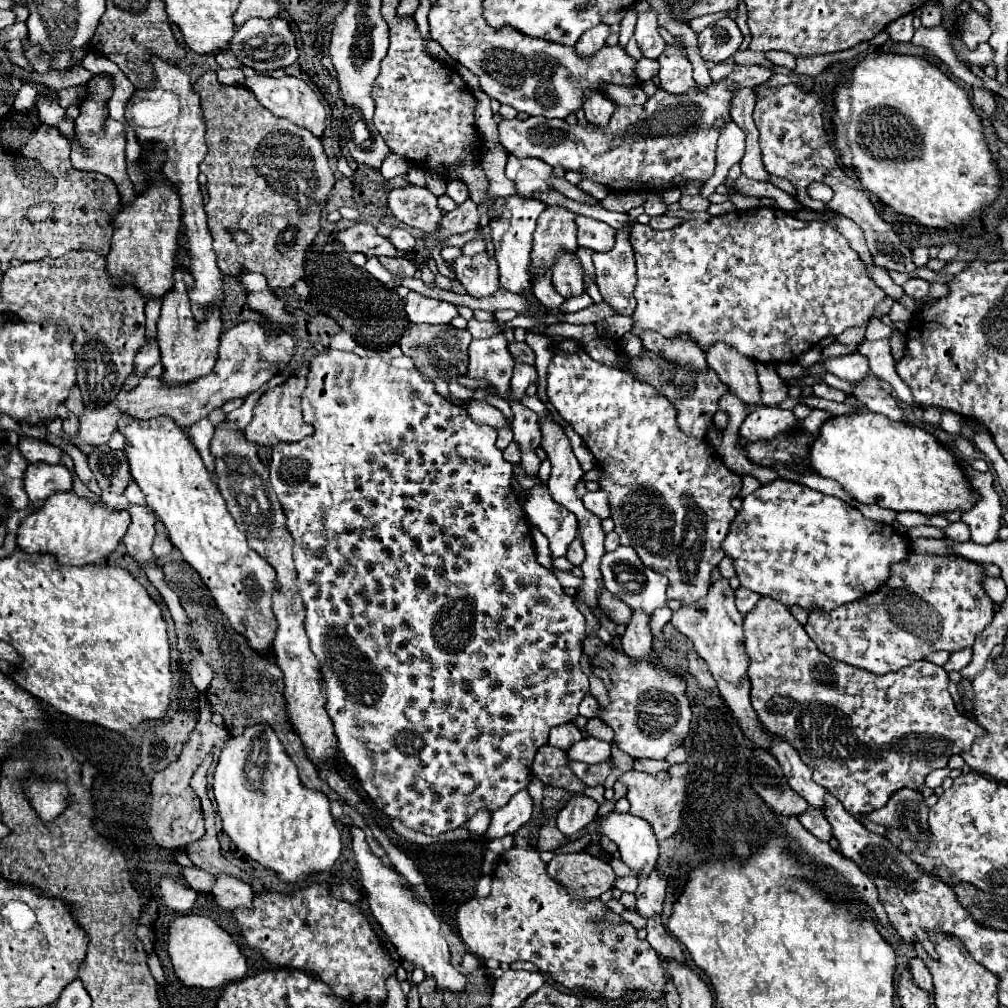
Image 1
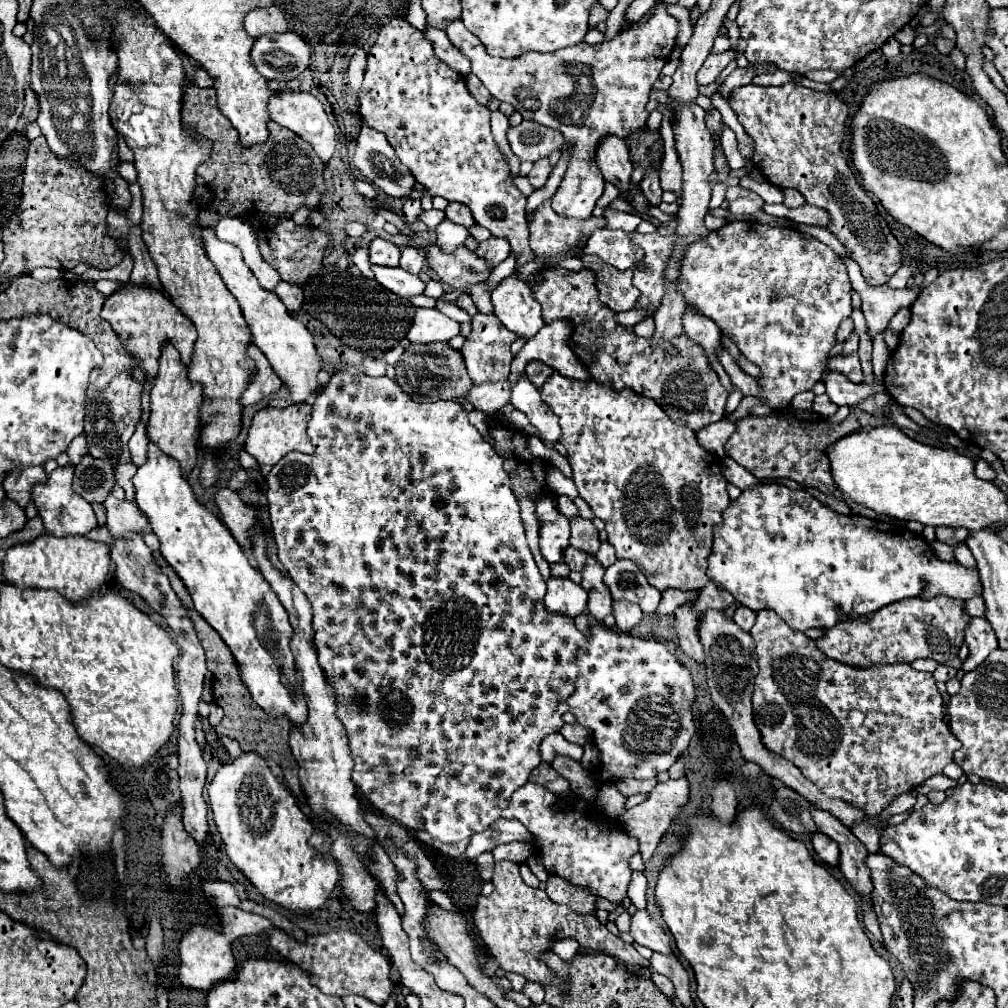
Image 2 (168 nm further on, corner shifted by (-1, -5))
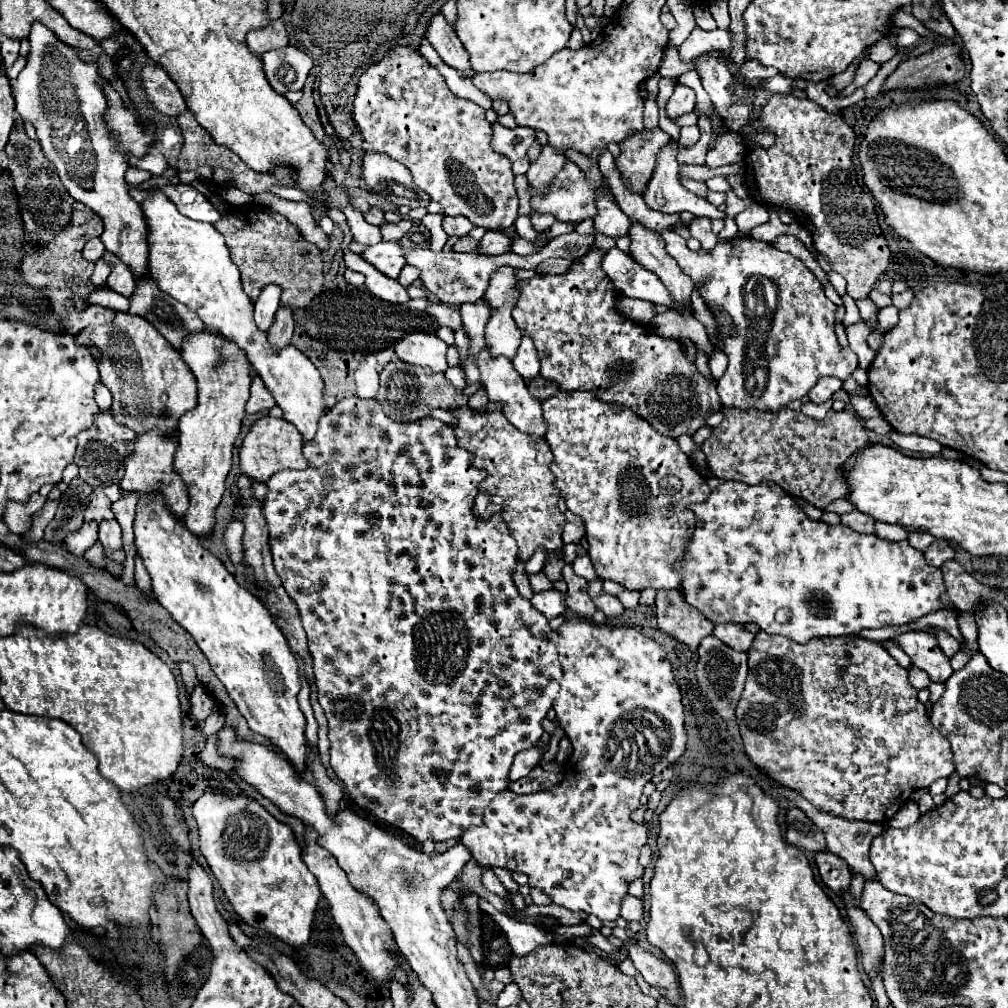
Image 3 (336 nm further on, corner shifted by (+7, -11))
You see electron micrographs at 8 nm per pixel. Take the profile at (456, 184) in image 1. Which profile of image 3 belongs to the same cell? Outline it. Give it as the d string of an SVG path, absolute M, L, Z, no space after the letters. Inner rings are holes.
M444 217L444 231L448 233L448 235L458 235L458 237L464 237L464 235L468 235L468 231L470 229L474 229L474 225L468 221L468 219L464 219L464 217Z

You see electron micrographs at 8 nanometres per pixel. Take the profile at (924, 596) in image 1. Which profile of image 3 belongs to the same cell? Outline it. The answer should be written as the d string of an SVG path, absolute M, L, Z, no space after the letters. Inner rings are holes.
M928 627L924 631L906 631L894 641L910 657L912 665L926 671L932 681L946 681L954 673L950 659L942 653L936 641L936 627Z

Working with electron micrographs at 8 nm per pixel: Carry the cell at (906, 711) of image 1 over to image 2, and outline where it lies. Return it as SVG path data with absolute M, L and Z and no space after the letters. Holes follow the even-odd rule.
M758 611L756 623L752 627L752 639L756 643L756 657L758 657L758 665L760 671L756 675L756 685L754 685L754 695L752 695L752 705L754 705L754 723L758 727L758 731L762 733L762 743L768 751L778 753L780 757L792 761L792 765L796 765L806 779L810 779L814 785L818 785L818 789L828 795L828 797L840 797L852 805L858 805L866 815L876 817L880 815L898 795L916 789L922 781L926 781L932 775L942 773L942 769L952 763L952 753L960 747L960 741L950 733L948 723L944 719L944 705L942 705L942 695L936 687L936 681L932 677L932 673L924 673L924 671L914 671L910 665L904 663L896 663L896 665L874 665L872 669L856 669L854 665L844 665L840 661L832 661L828 657L822 657L816 661L816 643L812 639L808 639L802 631L792 631L774 611Z

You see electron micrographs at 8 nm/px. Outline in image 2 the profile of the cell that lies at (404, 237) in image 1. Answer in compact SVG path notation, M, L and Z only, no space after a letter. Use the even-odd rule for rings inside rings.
M408 247L408 249L402 249L402 257L400 257L400 267L402 269L406 269L408 273L414 273L414 275L418 275L420 271L422 271L422 267L424 267L424 255L420 255L420 251L418 249L412 249L412 247Z

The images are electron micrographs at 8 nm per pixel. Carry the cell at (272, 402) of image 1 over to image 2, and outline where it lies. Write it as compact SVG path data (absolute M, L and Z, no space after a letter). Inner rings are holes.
M290 405L286 409L262 409L252 419L252 427L248 431L244 449L252 457L256 457L260 465L276 465L290 451L314 453L314 447L306 435L308 417L310 417L310 405Z

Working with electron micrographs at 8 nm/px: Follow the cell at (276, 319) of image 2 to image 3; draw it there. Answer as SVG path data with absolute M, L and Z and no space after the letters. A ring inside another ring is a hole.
M156 191L142 203L142 213L148 223L148 267L160 289L172 295L176 301L192 309L206 327L222 333L246 351L252 369L262 377L268 391L274 395L276 405L284 411L284 419L294 423L304 435L304 441L314 439L316 423L326 411L324 405L324 383L314 363L294 345L286 345L276 351L268 343L268 333L254 323L254 301L242 289L240 271L230 259L230 249L210 223L194 221L178 213L176 205Z

